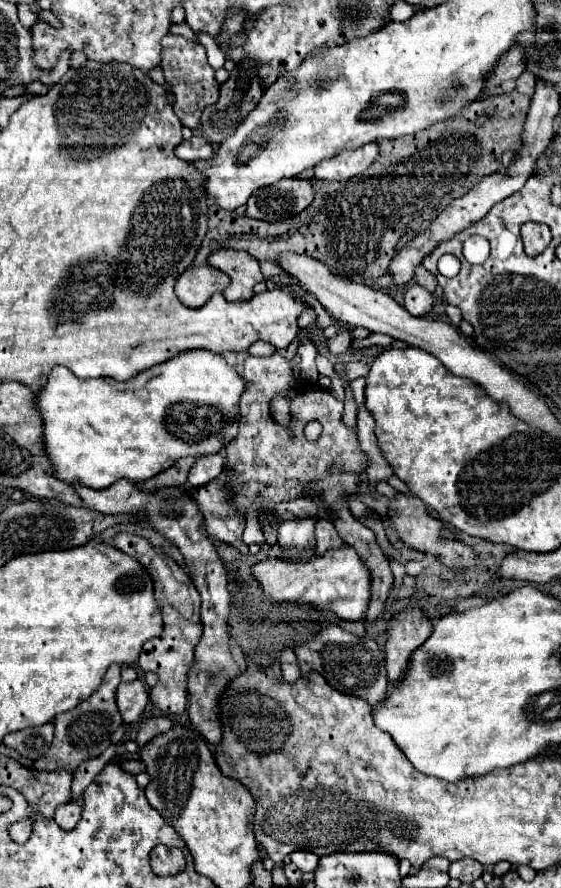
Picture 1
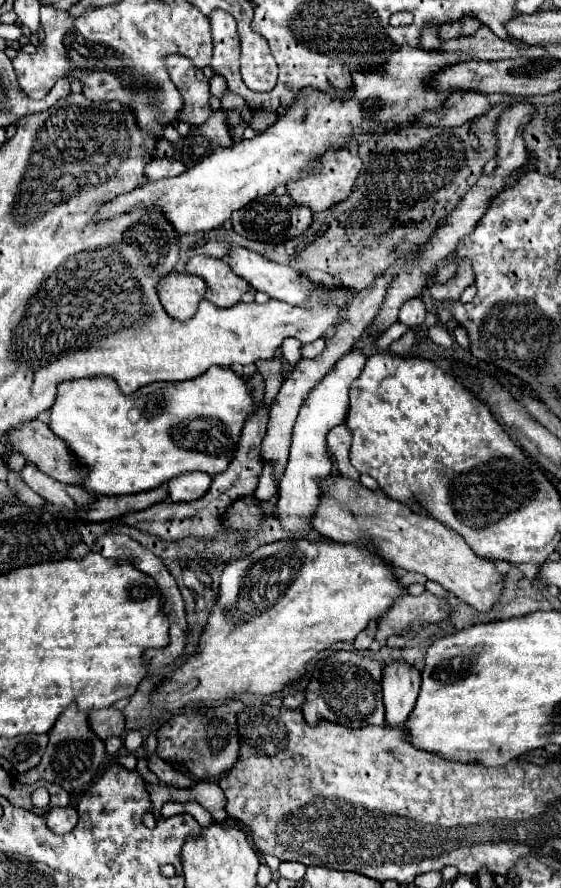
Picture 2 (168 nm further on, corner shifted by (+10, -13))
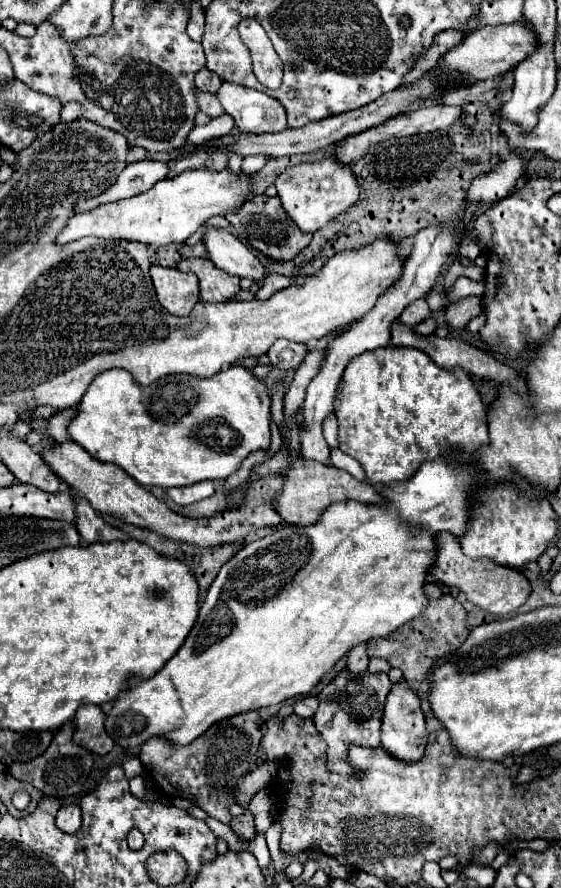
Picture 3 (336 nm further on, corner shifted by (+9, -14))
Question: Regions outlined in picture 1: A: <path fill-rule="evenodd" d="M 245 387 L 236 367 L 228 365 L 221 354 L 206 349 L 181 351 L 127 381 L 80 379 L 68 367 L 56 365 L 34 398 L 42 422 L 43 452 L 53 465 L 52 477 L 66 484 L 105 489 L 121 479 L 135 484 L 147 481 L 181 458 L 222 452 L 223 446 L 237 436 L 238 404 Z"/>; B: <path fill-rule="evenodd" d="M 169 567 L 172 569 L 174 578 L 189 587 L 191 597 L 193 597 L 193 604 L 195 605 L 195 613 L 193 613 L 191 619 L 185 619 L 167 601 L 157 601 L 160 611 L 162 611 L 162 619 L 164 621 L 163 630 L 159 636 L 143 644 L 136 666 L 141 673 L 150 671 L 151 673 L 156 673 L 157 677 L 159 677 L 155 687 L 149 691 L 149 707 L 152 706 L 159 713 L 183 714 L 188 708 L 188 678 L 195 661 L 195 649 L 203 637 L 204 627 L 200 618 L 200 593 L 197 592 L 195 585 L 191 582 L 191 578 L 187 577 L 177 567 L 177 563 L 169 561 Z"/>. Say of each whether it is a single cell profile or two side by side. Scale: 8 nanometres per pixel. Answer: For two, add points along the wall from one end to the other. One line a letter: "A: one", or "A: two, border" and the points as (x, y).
A: one
B: one

